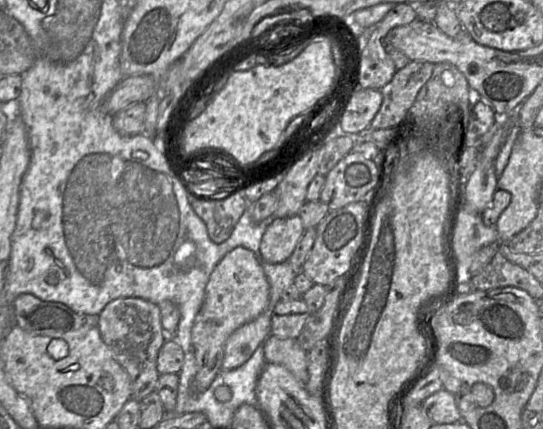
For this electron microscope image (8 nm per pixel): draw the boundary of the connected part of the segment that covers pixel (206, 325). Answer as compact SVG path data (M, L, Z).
M236 247L215 266L206 285L203 305L191 331L197 362L197 371L192 381L192 393L201 394L208 389L222 370L227 339L235 330L256 319L266 309L269 293L270 285L263 267L249 249Z

